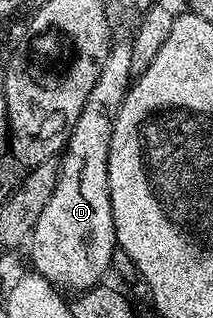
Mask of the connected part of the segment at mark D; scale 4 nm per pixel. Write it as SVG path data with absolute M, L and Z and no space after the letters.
M115 40L110 46L108 55L102 64L100 79L96 79L96 87L92 87L92 95L88 95L88 103L84 103L84 111L80 111L80 119L76 119L76 127L72 127L70 137L66 140L66 148L60 154L56 187L34 224L34 232L28 238L30 245L30 261L33 272L48 279L50 284L59 290L74 289L81 291L99 284L102 277L110 269L110 260L116 254L114 239L114 220L112 219L112 203L108 187L108 147L112 139L114 114L124 99L126 90L132 84L130 76L132 51L129 40Z

